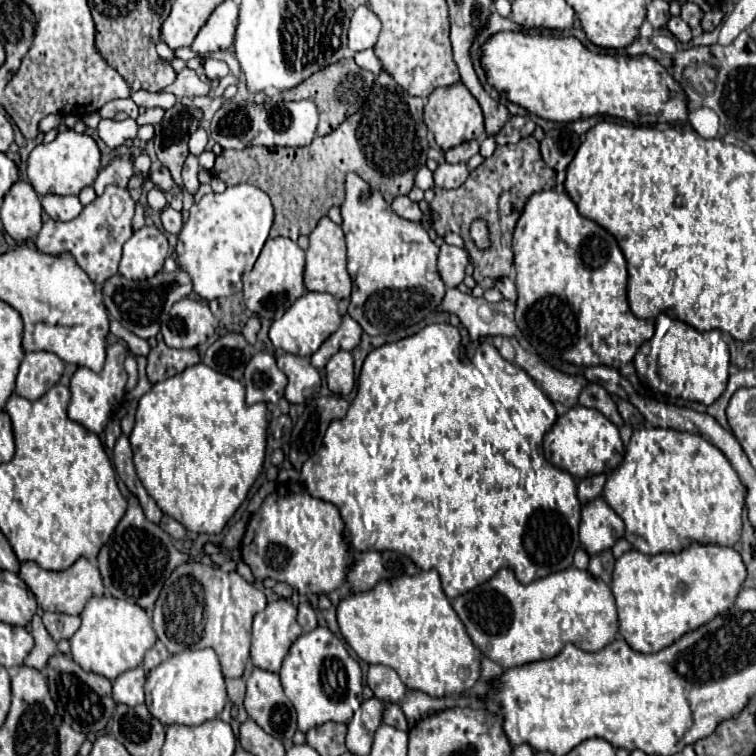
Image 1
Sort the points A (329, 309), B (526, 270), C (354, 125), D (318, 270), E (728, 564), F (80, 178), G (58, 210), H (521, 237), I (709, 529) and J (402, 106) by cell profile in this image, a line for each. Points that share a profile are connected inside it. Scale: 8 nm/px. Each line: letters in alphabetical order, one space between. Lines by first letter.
A
B H
C J
D
E
F
G
I

